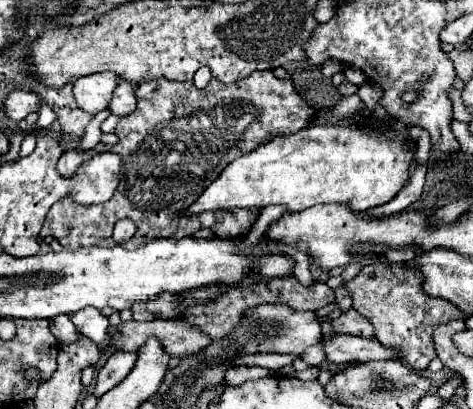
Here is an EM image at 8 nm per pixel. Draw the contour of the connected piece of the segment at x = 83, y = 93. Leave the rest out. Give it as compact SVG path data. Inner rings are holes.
M100 72L90 76L80 76L74 80L74 98L76 104L88 112L98 114L100 110L108 108L112 92L118 84L118 78L112 72Z

